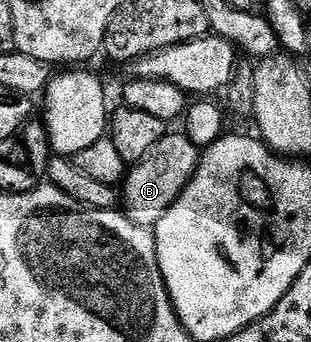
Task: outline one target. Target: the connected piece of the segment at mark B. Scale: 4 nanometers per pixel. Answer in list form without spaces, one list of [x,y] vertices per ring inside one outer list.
[[[166,133],[165,138],[159,140],[159,144],[155,144],[155,148],[151,148],[151,152],[147,152],[147,156],[143,156],[141,162],[128,167],[124,183],[119,190],[119,198],[123,203],[123,213],[135,224],[150,228],[156,227],[163,212],[167,212],[167,208],[171,208],[171,204],[175,204],[175,200],[183,192],[183,188],[187,188],[187,184],[195,176],[197,165],[201,162],[201,156],[202,151],[185,133]]]

